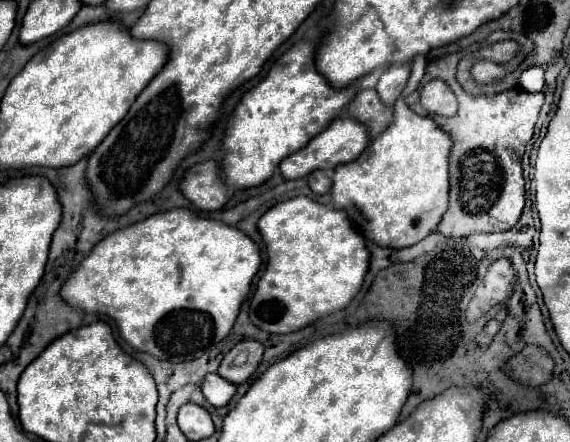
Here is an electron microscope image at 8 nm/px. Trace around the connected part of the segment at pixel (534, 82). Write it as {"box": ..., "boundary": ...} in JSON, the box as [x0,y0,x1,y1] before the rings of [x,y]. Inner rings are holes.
{"box":[521,66,545,92],"boundary":[[[531,66],[527,68],[521,78],[521,88],[523,90],[529,90],[529,92],[543,92],[543,86],[545,86],[545,80],[543,80],[543,68],[541,66]]]}

